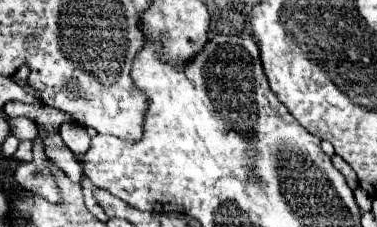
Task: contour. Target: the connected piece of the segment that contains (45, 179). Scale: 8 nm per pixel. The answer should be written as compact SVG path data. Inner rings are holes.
M44 144L34 146L34 162L18 164L16 182L22 188L36 192L56 204L56 202L60 202L60 194L58 194L56 180L52 178L52 172L50 172L50 164L46 162L46 158L42 154L42 148L44 148Z

